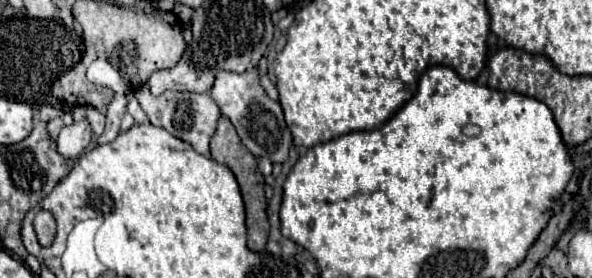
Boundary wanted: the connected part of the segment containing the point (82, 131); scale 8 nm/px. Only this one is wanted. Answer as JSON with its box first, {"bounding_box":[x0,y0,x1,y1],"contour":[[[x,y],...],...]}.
{"bounding_box":[57,121,91,159],"contour":[[[79,121],[73,125],[65,125],[57,137],[57,149],[65,159],[79,157],[81,151],[91,141],[91,125],[89,121]]]}

